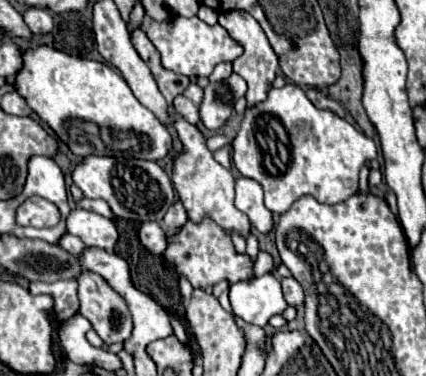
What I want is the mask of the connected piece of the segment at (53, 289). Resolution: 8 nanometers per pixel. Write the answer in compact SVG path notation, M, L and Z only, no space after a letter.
M65 279L65 281L55 281L55 283L31 281L29 291L33 295L43 295L43 293L53 295L55 297L55 315L59 321L65 321L79 311L77 279Z

